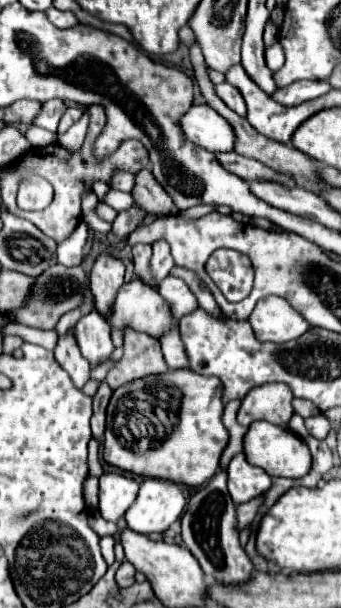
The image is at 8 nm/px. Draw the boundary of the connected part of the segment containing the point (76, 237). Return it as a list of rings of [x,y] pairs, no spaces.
[[[80,224],[64,242],[58,244],[58,262],[62,262],[64,266],[80,264],[86,242],[88,242],[88,228]]]

